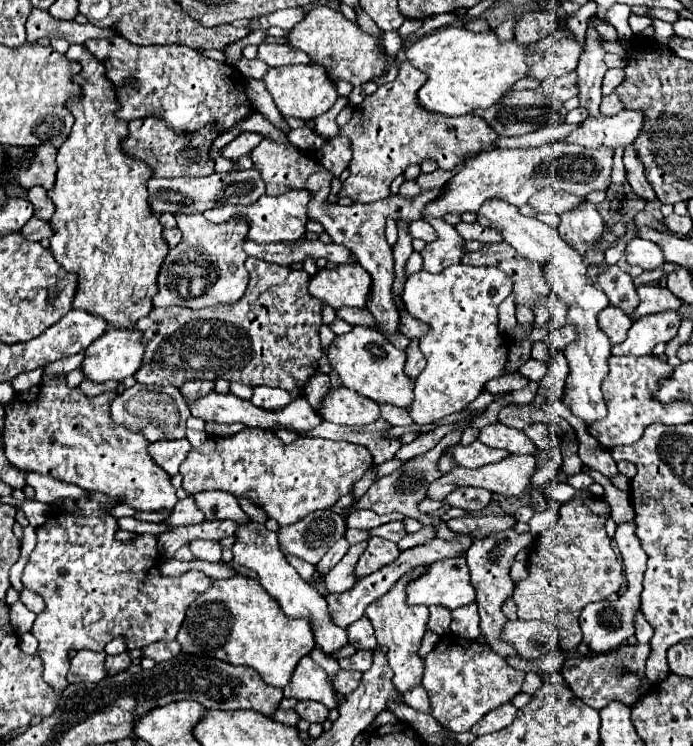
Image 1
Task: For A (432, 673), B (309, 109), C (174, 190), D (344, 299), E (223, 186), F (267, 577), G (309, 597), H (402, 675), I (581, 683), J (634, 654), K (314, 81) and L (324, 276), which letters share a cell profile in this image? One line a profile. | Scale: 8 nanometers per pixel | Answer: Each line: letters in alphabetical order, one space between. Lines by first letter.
A
B K
C E
D L
F G
H
I J

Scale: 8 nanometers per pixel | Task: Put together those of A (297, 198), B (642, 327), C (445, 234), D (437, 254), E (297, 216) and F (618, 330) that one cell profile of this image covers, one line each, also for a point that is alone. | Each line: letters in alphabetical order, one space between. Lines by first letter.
A E
B
C D
F

